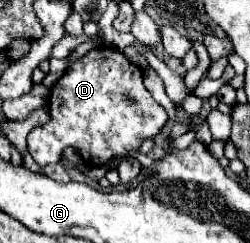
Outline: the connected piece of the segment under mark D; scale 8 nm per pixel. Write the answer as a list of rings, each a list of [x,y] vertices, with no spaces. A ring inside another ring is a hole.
[[[103,47],[103,49],[91,49],[81,61],[73,63],[65,75],[57,81],[57,85],[51,91],[51,101],[49,101],[49,113],[51,121],[39,127],[33,127],[27,135],[27,151],[31,157],[41,165],[49,163],[59,163],[61,153],[65,147],[73,147],[81,159],[85,161],[87,167],[103,167],[107,165],[113,157],[125,155],[131,149],[139,149],[139,145],[161,133],[161,127],[167,123],[167,113],[165,109],[151,97],[151,93],[143,85],[143,73],[137,65],[133,65],[121,51],[115,47]],[[125,95],[131,97],[131,103],[127,103]]]

